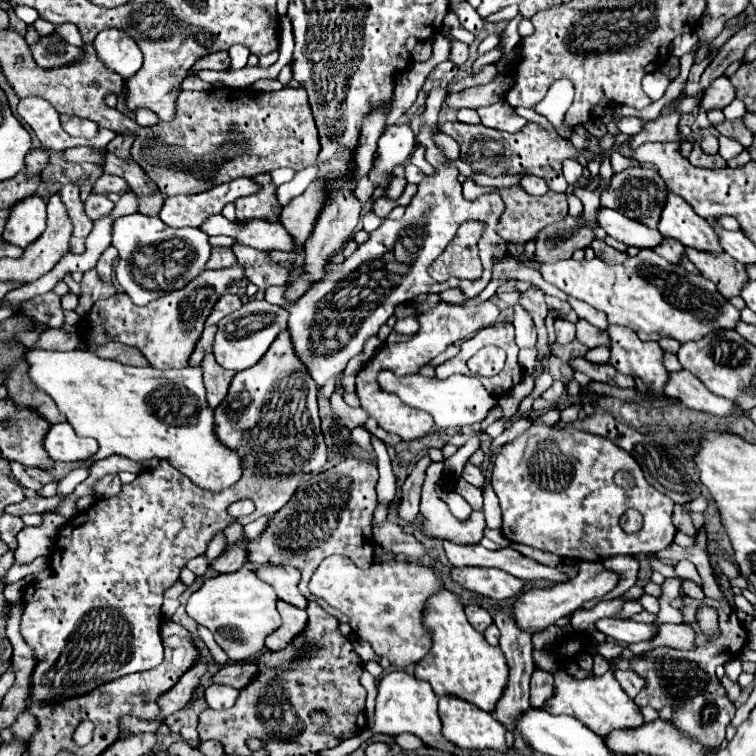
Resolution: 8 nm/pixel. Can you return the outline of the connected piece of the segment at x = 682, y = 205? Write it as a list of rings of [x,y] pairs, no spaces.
[[[668,191],[668,201],[662,209],[658,229],[664,237],[672,237],[682,245],[710,253],[722,251],[718,237],[706,219],[696,215],[692,205],[688,205],[682,197],[676,197],[672,191]]]

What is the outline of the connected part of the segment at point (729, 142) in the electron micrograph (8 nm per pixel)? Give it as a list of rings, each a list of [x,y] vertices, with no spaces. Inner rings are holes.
[[[720,135],[718,137],[720,139],[720,157],[722,159],[734,159],[738,153],[742,153],[744,151],[744,147],[738,143],[738,141],[734,141],[734,139],[728,139],[728,137],[724,137],[724,135]]]

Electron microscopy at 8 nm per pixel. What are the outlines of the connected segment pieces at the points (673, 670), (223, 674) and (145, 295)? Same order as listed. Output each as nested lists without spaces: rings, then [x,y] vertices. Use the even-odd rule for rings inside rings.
[[[708,599],[708,605],[718,609],[718,619],[724,619],[724,631],[714,643],[706,643],[700,631],[696,631],[694,645],[696,649],[672,649],[672,647],[656,647],[650,649],[644,657],[636,657],[630,661],[630,669],[634,669],[644,681],[644,689],[636,695],[634,703],[650,705],[660,713],[668,713],[668,721],[684,733],[684,737],[704,745],[704,749],[716,749],[726,735],[726,727],[734,717],[736,707],[728,701],[722,683],[716,677],[716,667],[726,665],[744,649],[748,641],[748,633],[744,625],[738,621],[738,615],[732,611],[728,601]],[[704,641],[704,649],[702,649]]]
[[[252,661],[228,663],[212,677],[212,683],[228,685],[228,687],[234,687],[234,689],[242,689],[242,687],[248,685],[248,681],[252,681],[254,673],[256,673],[256,665]]]
[[[142,213],[118,217],[114,221],[112,237],[112,245],[118,249],[118,265],[114,269],[116,279],[136,305],[146,305],[188,285],[206,269],[206,261],[212,251],[208,235],[202,229],[172,229],[158,217]]]

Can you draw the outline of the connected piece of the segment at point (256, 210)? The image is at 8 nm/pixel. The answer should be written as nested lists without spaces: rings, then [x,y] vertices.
[[[262,173],[252,177],[256,185],[260,185],[260,193],[252,193],[252,197],[240,197],[236,201],[236,217],[238,219],[266,219],[266,221],[280,221],[280,203],[276,197],[276,183],[272,181],[270,173]]]

